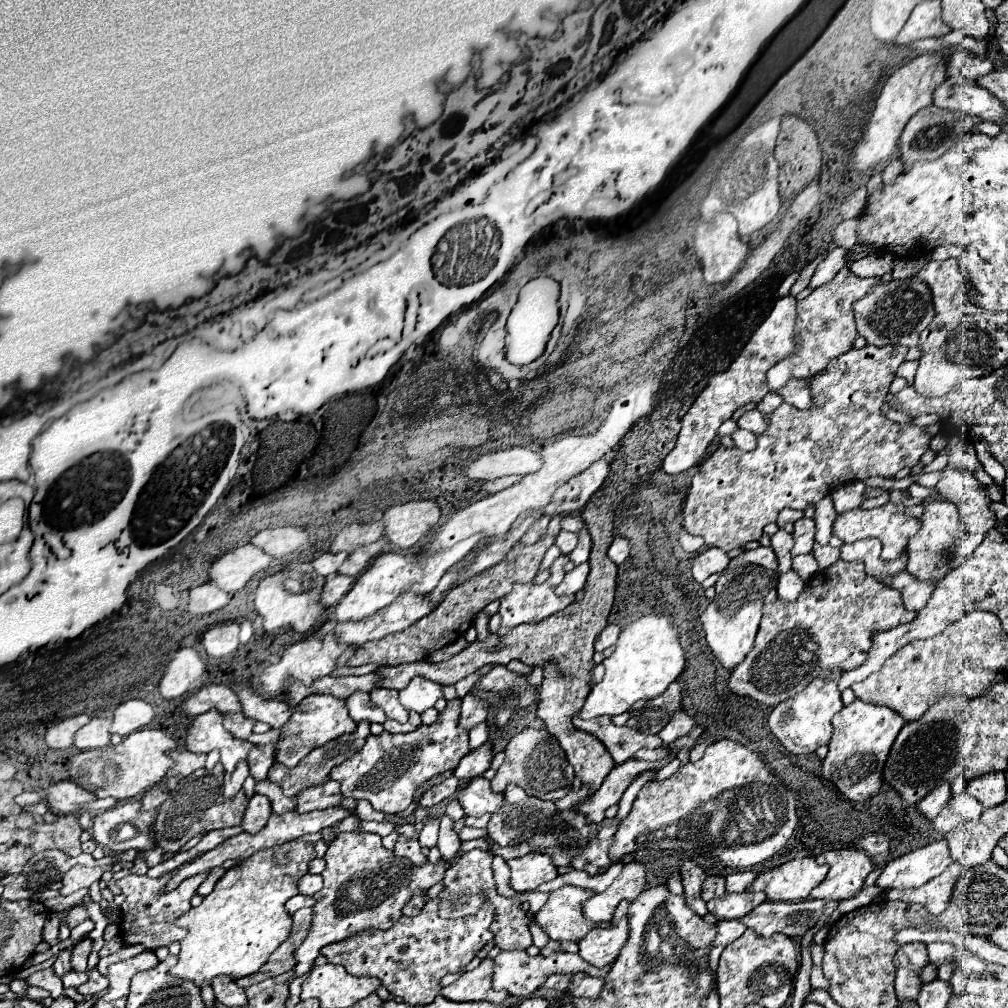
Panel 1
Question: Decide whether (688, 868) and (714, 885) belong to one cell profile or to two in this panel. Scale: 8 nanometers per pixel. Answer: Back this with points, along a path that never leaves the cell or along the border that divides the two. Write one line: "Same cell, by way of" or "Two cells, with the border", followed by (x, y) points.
Two cells, with the border (706, 903), (701, 898), (700, 893), (702, 890), (703, 882), (706, 880), (707, 877)

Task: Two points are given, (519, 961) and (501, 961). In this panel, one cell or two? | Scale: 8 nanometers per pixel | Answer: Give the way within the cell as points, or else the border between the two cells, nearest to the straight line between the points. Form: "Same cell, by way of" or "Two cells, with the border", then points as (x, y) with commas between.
Same cell, by way of (510, 961)

